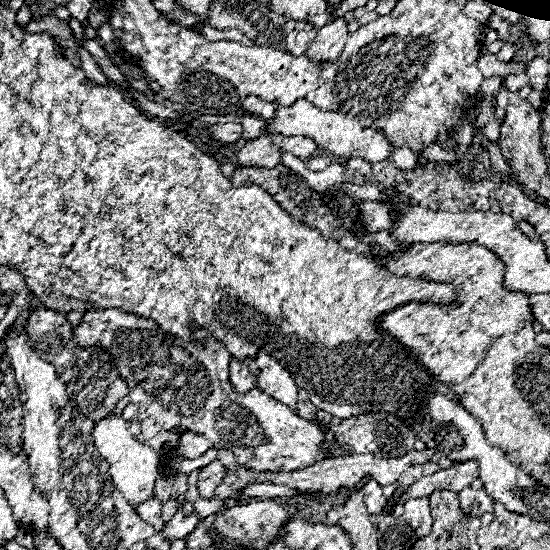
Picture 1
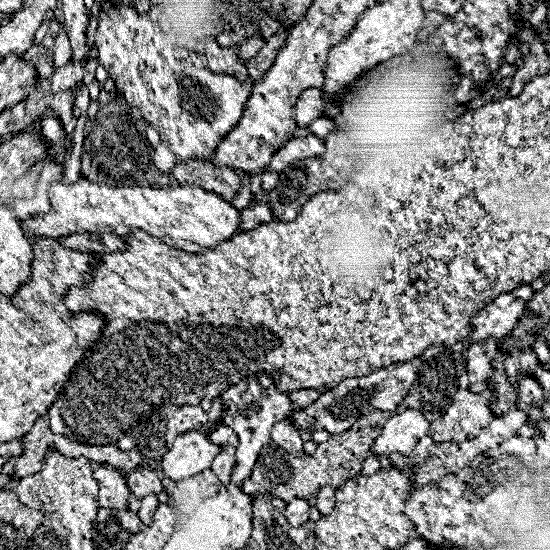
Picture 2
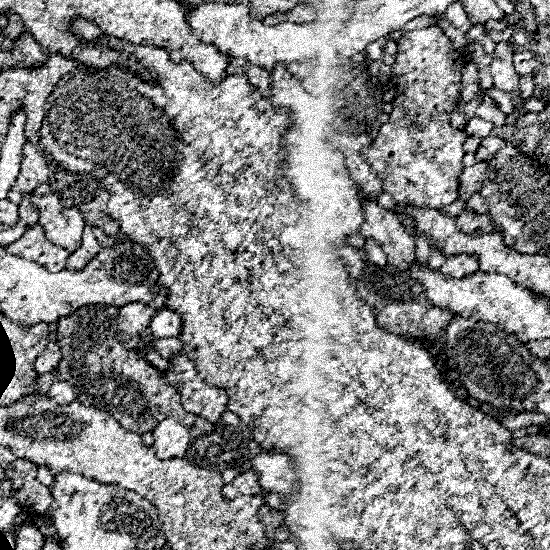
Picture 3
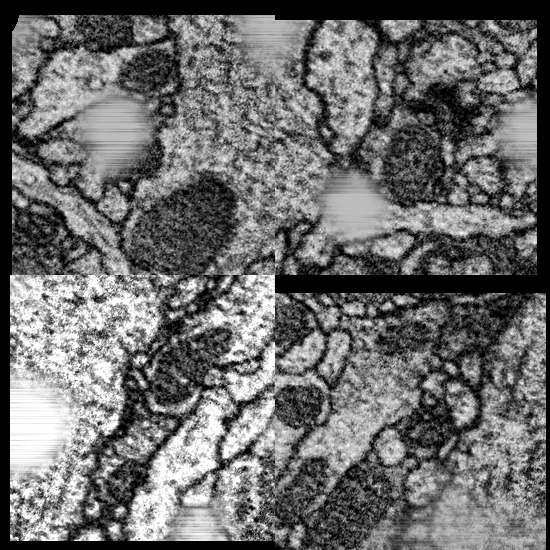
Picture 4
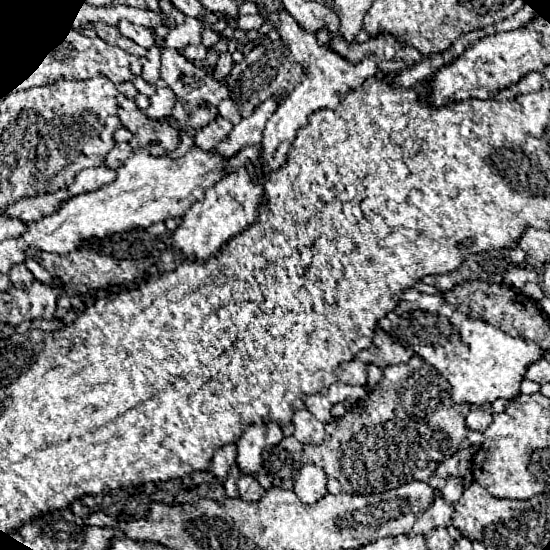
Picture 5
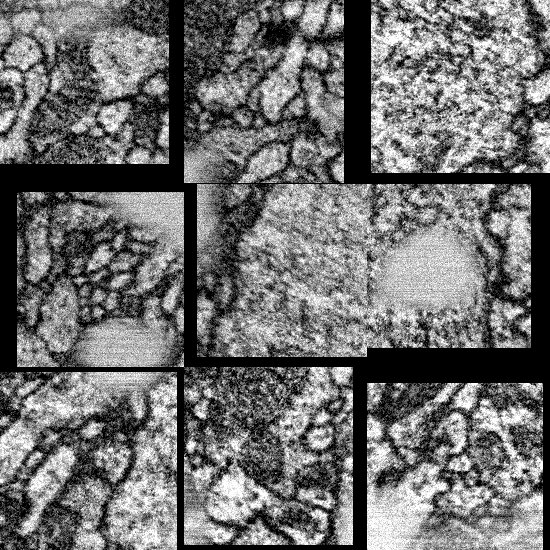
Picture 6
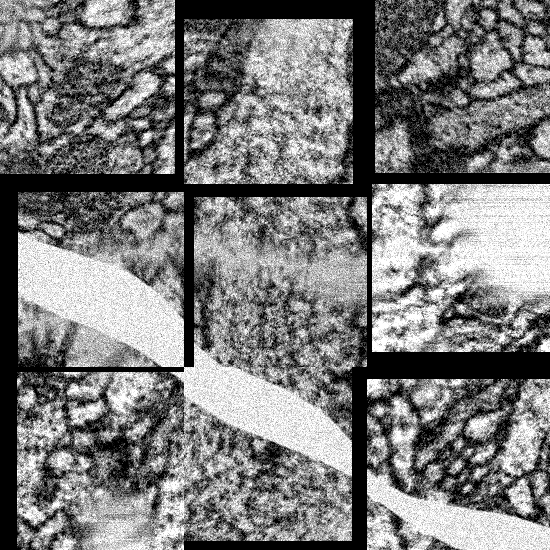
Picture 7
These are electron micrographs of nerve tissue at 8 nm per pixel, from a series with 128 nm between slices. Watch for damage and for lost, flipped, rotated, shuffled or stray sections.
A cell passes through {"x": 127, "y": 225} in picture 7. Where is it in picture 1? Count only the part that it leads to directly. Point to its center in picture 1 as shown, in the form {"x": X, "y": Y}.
{"x": 241, "y": 374}

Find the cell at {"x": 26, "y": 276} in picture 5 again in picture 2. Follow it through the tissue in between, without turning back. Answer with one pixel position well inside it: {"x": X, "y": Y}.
{"x": 431, "y": 20}

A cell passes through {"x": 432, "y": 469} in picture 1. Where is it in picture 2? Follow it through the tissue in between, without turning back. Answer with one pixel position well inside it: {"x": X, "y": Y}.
{"x": 144, "y": 480}

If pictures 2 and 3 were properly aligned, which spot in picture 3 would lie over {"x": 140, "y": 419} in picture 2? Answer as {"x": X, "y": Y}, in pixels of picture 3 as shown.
{"x": 92, "y": 169}

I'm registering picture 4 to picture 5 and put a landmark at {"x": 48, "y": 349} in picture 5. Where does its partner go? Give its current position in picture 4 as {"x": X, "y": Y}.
{"x": 130, "y": 341}

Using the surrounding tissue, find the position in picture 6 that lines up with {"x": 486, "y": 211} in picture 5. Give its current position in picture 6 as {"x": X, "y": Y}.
{"x": 161, "y": 460}

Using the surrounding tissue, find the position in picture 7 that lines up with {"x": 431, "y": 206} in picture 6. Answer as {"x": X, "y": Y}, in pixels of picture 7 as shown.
{"x": 289, "y": 208}

